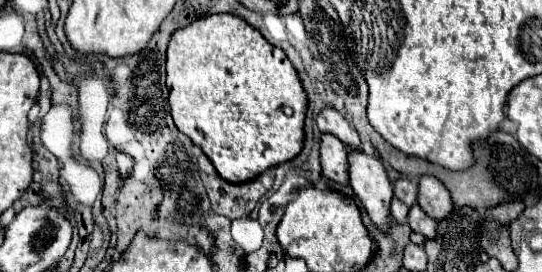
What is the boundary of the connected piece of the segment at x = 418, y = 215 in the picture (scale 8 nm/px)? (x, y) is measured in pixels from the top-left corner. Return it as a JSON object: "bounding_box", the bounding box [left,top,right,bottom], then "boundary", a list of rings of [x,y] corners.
{"bounding_box":[408,205,438,239],"boundary":[[[414,205],[410,209],[410,213],[408,213],[408,225],[412,227],[412,231],[422,233],[424,237],[430,237],[430,239],[436,237],[436,229],[438,229],[436,221],[432,221],[418,205]]]}

